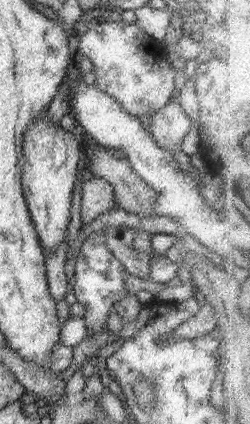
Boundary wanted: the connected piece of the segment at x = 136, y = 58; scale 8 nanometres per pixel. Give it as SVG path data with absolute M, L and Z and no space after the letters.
M106 17L79 30L78 55L88 56L94 64L95 85L117 100L132 116L150 116L164 108L175 94L178 66L166 61L168 53L161 41L148 36L136 23L112 21Z

